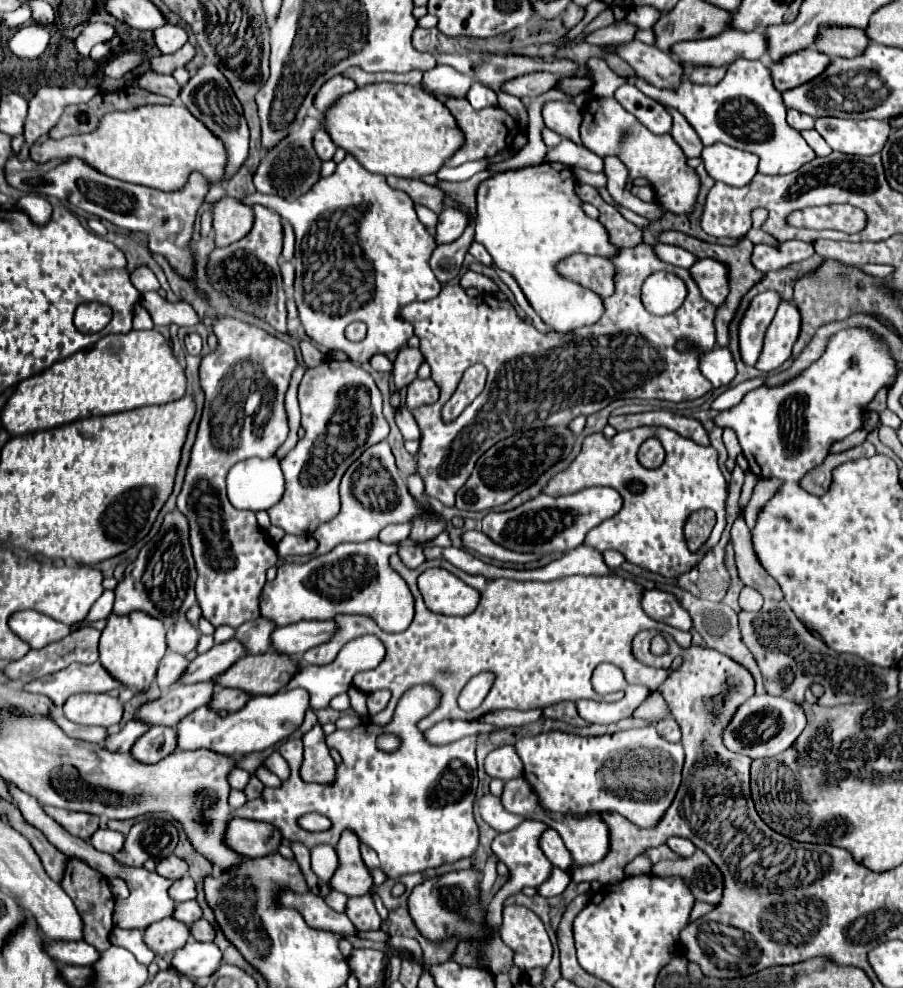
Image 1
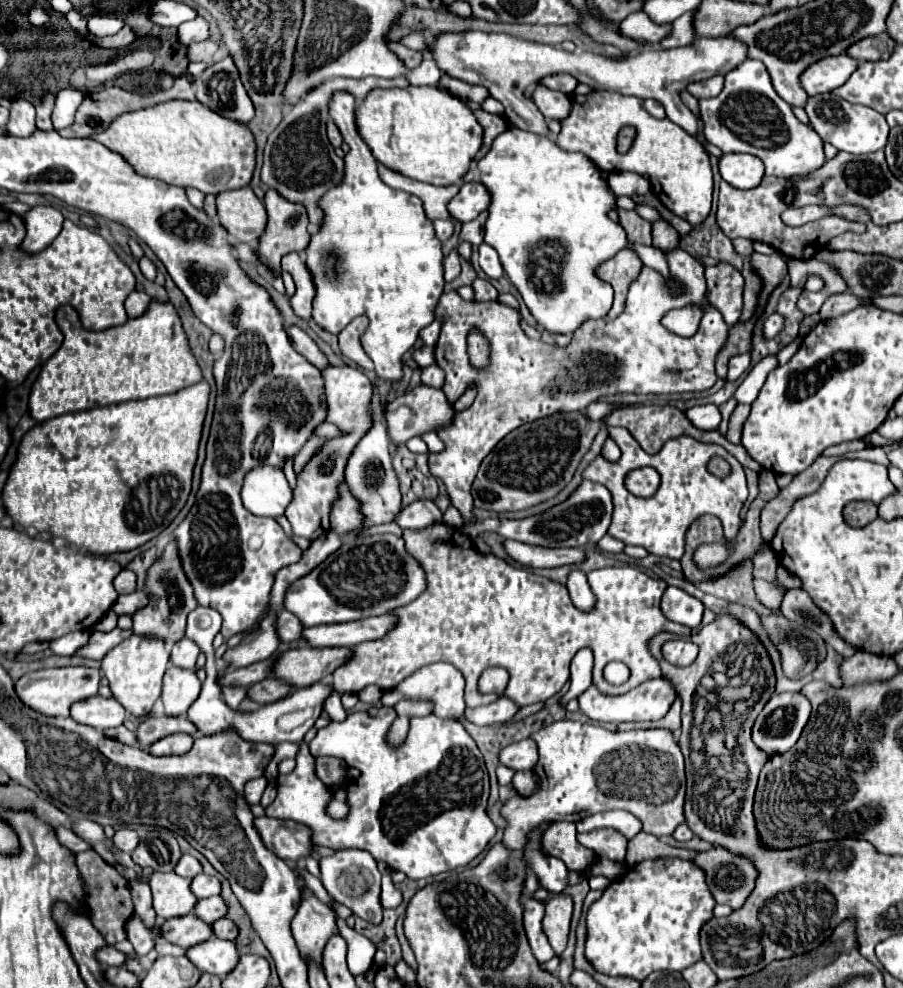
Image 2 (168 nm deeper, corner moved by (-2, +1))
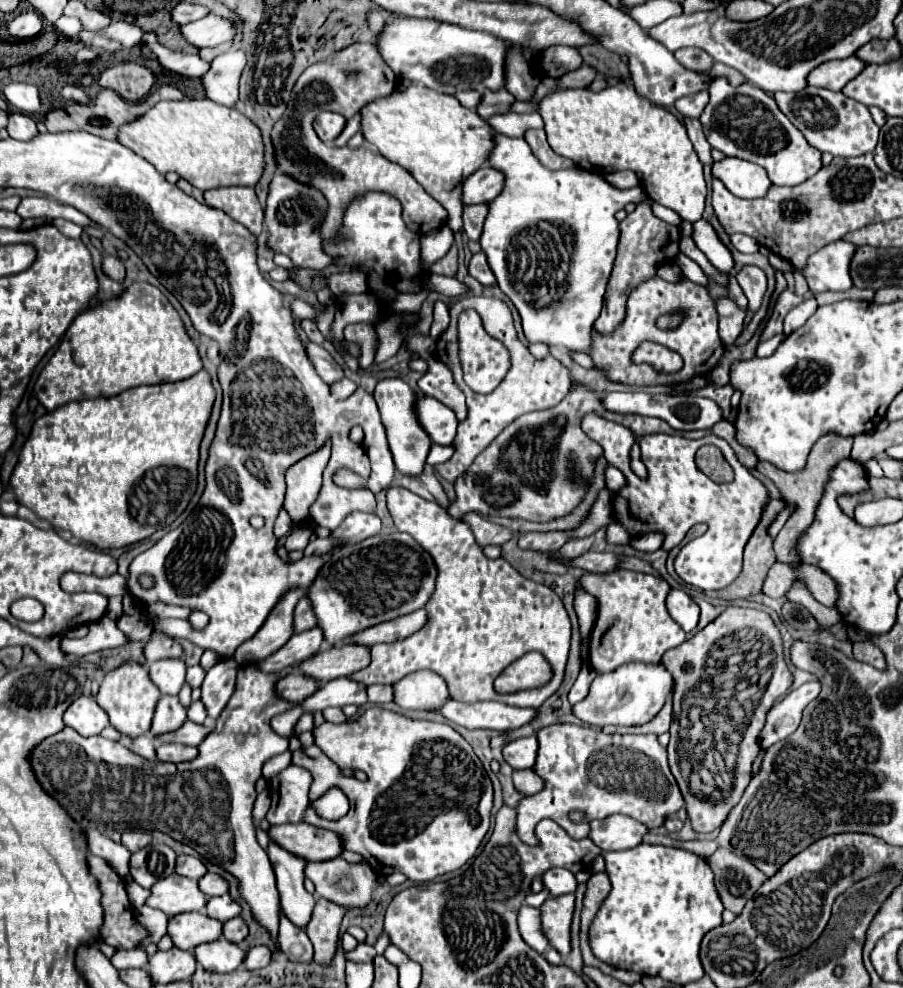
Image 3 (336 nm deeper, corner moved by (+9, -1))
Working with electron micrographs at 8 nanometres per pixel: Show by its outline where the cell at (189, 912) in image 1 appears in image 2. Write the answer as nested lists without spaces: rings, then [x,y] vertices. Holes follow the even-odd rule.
[[[218,895],[218,897],[208,897],[208,899],[200,899],[196,905],[196,915],[200,919],[204,919],[206,923],[214,923],[218,919],[222,919],[222,915],[228,913],[228,905],[226,901]]]

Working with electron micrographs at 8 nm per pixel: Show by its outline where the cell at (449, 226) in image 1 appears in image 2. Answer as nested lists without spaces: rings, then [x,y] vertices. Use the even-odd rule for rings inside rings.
[[[470,181],[460,187],[458,195],[450,201],[448,209],[452,217],[456,217],[460,223],[468,223],[474,217],[478,217],[478,213],[488,209],[488,205],[490,205],[490,191],[480,181]]]

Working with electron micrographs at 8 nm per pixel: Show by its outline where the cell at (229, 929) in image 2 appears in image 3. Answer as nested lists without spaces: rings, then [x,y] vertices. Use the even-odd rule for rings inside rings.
[[[233,917],[229,921],[223,923],[223,937],[231,943],[241,943],[247,937],[247,925],[243,923],[243,919]]]

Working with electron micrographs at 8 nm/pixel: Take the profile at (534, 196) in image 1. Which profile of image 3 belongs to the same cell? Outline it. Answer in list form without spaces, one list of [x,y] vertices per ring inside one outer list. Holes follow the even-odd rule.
[[[493,135],[493,151],[487,157],[487,165],[501,171],[505,177],[501,195],[489,203],[483,235],[479,239],[497,277],[497,285],[517,307],[529,343],[547,343],[585,353],[591,345],[589,333],[603,307],[605,285],[617,251],[619,223],[615,213],[629,203],[643,203],[647,199],[645,191],[641,187],[619,191],[603,177],[583,169],[551,171],[541,165],[527,141],[519,137]]]

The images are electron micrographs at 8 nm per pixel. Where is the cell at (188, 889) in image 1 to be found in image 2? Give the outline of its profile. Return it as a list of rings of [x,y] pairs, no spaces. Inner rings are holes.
[[[198,875],[192,879],[192,891],[198,899],[204,899],[204,897],[212,897],[212,895],[220,895],[220,881],[216,877],[210,877],[210,875]]]

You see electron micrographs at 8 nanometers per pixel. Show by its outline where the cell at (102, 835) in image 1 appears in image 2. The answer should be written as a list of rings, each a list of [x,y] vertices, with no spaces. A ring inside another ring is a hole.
[[[122,827],[116,831],[116,835],[112,837],[114,845],[118,849],[122,849],[124,853],[132,853],[140,841],[140,835],[134,831],[134,829],[128,829],[128,827]]]

